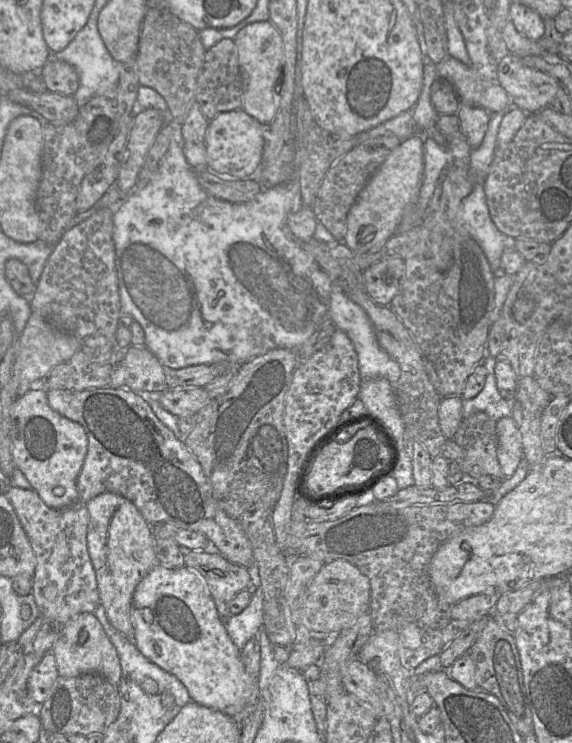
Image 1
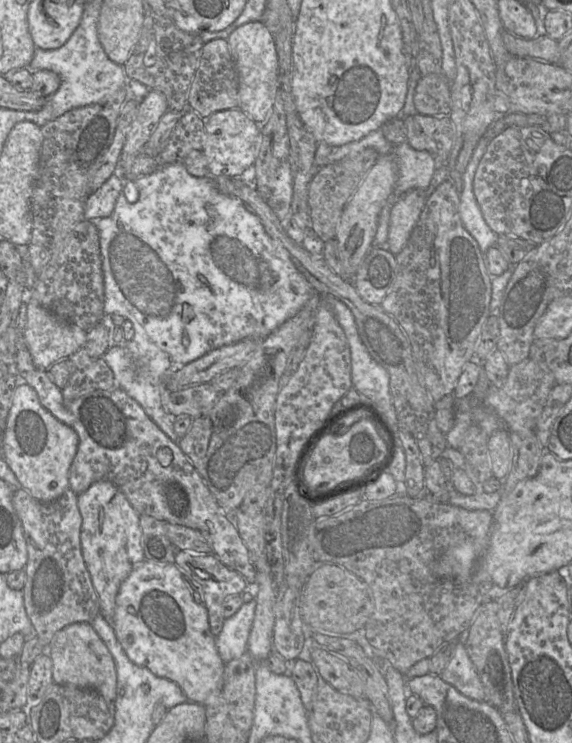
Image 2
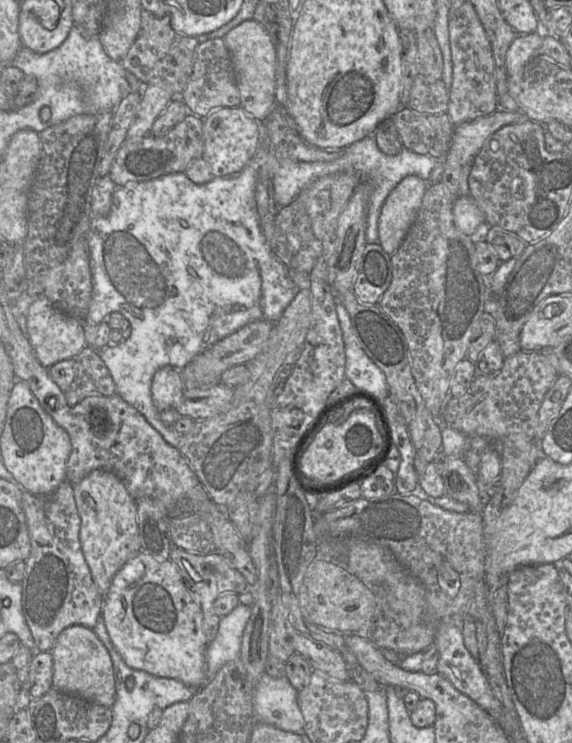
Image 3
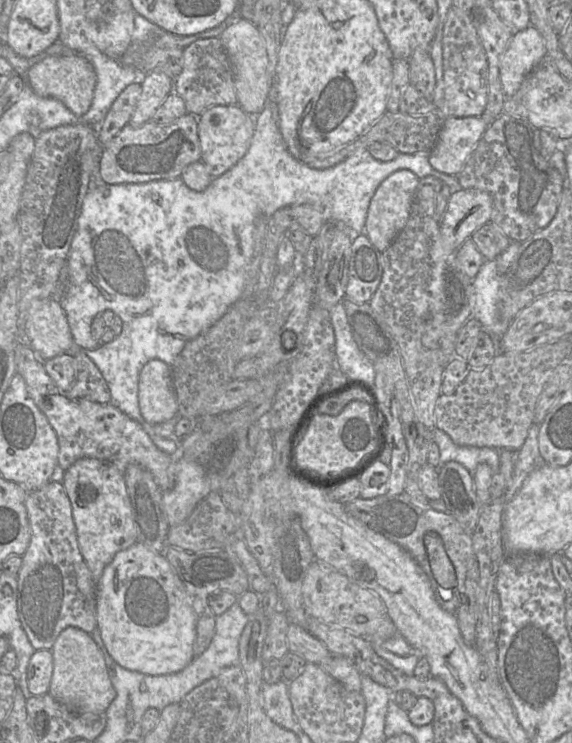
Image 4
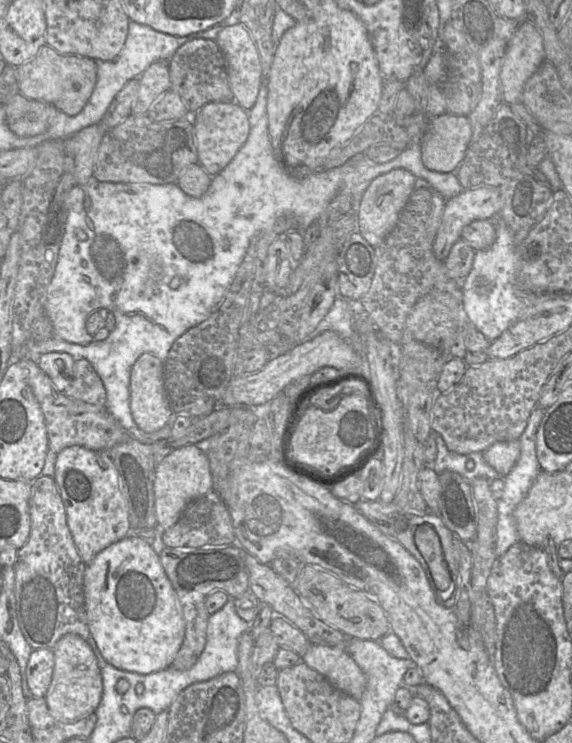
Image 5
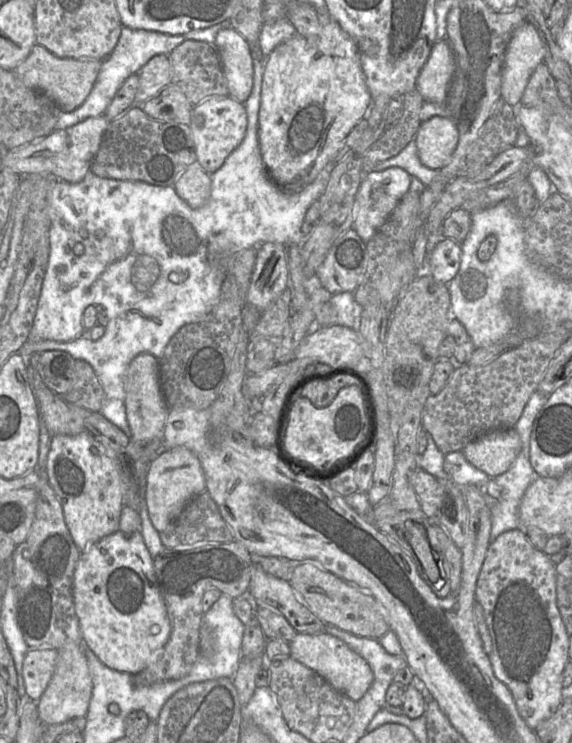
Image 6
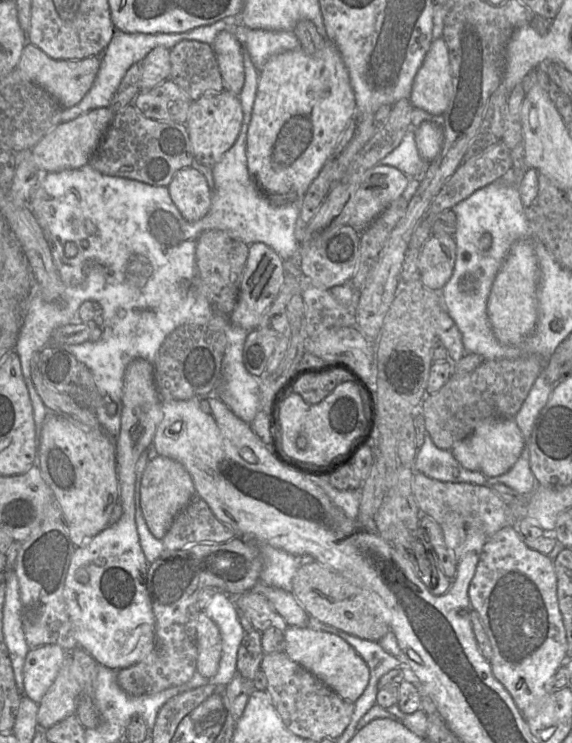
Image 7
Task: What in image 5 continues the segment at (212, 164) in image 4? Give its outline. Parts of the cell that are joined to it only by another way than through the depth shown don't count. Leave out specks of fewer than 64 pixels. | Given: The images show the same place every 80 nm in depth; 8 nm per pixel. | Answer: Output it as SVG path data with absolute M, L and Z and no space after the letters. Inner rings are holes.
M235 101L210 102L192 114L198 164L211 176L220 173L246 142L250 124L246 110Z

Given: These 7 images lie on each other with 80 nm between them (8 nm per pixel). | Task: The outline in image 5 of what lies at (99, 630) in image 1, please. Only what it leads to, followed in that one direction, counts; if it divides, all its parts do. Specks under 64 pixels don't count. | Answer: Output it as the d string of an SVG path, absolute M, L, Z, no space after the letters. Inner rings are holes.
M76 634L62 636L53 652L53 676L44 698L53 718L62 723L74 723L93 714L99 706L103 694L101 670L91 646Z

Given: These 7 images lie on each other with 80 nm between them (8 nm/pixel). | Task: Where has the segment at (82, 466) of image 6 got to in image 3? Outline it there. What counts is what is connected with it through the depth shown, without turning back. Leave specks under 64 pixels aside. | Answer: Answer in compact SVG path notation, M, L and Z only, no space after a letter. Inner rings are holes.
M95 470L73 485L74 498L81 519L79 539L92 578L105 596L117 572L141 550L137 507L125 485L114 474Z

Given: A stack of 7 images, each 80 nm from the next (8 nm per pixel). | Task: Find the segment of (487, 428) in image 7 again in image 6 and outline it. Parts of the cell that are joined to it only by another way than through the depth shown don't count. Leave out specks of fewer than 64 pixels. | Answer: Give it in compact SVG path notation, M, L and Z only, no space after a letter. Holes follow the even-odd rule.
M510 427L484 434L468 443L461 452L471 465L495 478L510 469L521 448L518 431Z

